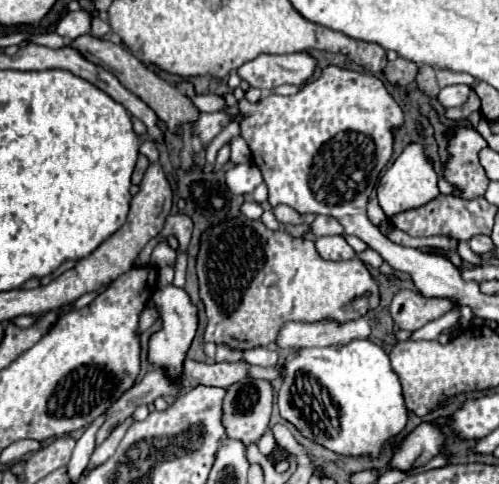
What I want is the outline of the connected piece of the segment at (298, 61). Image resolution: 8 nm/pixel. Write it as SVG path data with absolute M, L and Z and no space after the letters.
M285 53L285 55L259 55L257 59L239 67L239 77L251 87L271 91L279 85L307 83L317 69L317 59L311 53Z

